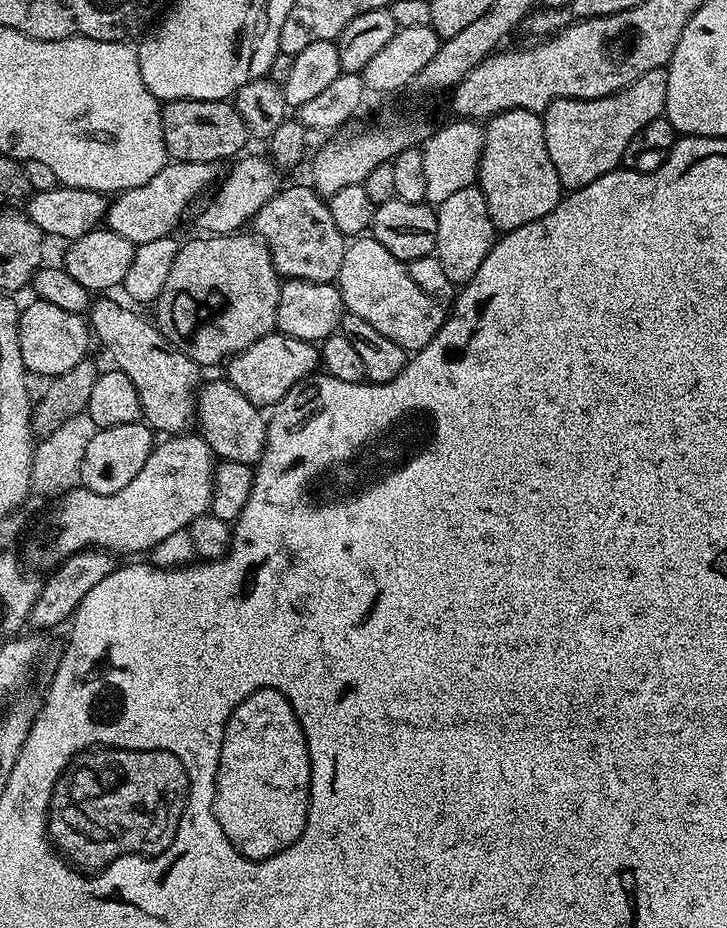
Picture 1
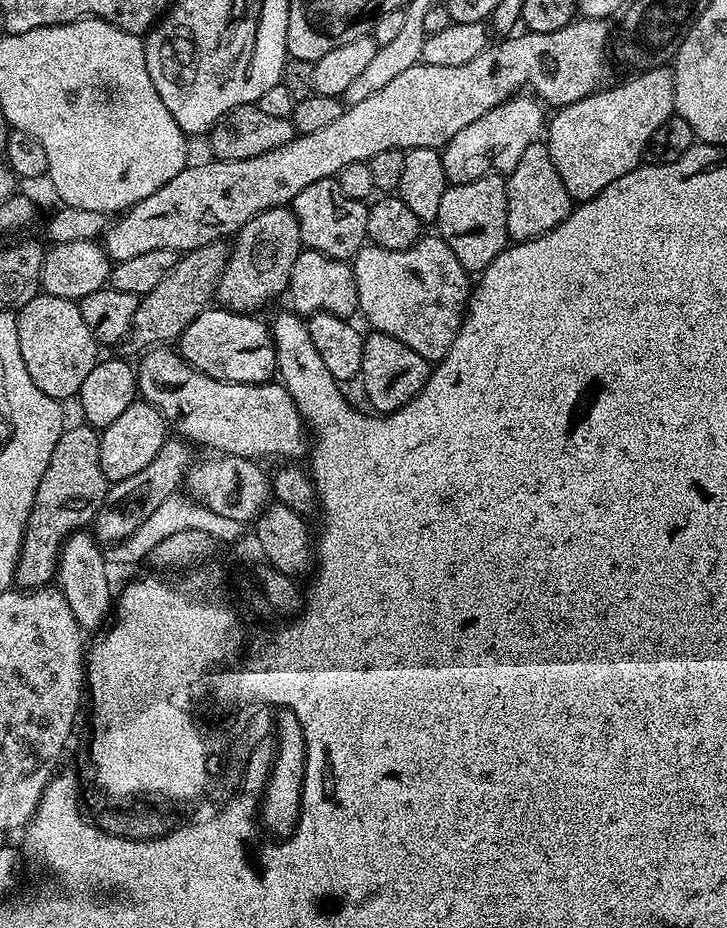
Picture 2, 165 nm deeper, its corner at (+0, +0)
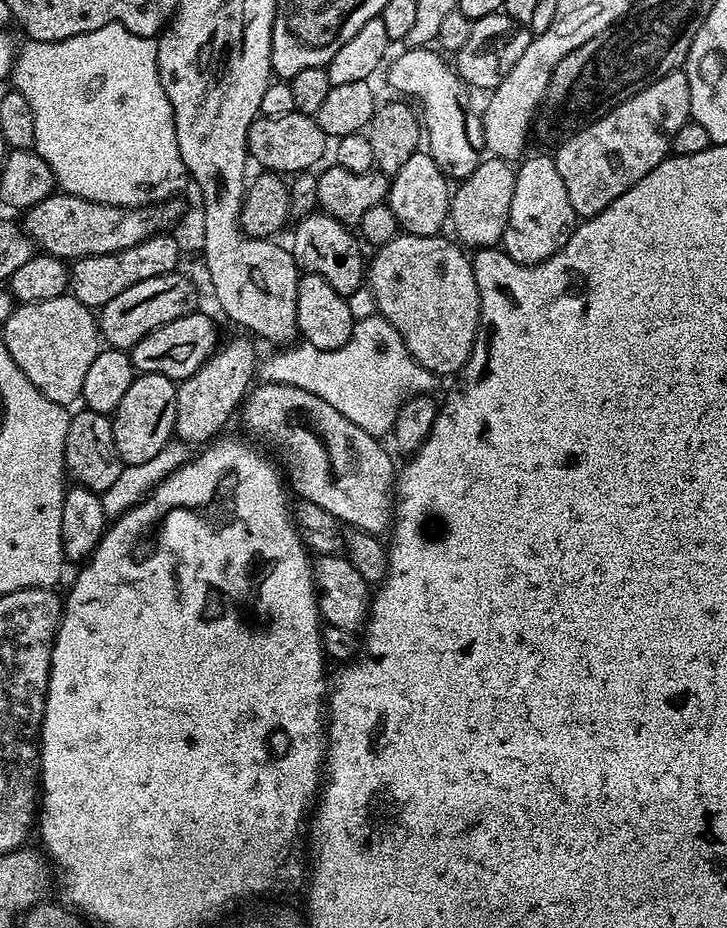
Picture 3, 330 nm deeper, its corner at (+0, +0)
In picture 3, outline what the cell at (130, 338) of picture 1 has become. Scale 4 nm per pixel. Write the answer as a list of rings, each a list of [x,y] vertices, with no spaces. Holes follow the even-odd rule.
[[[257,383],[242,405],[242,416],[243,412],[245,430],[252,436],[261,436],[280,455],[279,463],[286,469],[287,483],[299,499],[314,502],[314,506],[322,506],[322,510],[334,514],[341,525],[358,532],[380,536],[391,529],[394,523],[394,485],[398,480],[398,468],[392,465],[393,453],[388,453],[377,437],[362,430],[362,426],[354,426],[350,418],[338,414],[334,406],[322,402],[318,394],[298,390],[298,386]]]

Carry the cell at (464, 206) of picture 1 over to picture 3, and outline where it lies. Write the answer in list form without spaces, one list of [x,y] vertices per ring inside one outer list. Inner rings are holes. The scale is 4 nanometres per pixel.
[[[484,158],[465,180],[455,185],[450,196],[450,228],[456,231],[455,239],[461,245],[479,250],[491,248],[503,241],[510,218],[510,201],[514,198],[515,181],[516,168],[509,161]]]

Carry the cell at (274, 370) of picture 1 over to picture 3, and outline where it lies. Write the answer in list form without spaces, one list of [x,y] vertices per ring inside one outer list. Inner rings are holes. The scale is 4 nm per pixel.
[[[194,310],[182,318],[174,318],[174,322],[166,322],[166,326],[158,326],[158,330],[150,330],[150,334],[146,334],[130,349],[133,369],[137,373],[162,374],[177,382],[197,372],[218,347],[216,324],[200,311]]]

